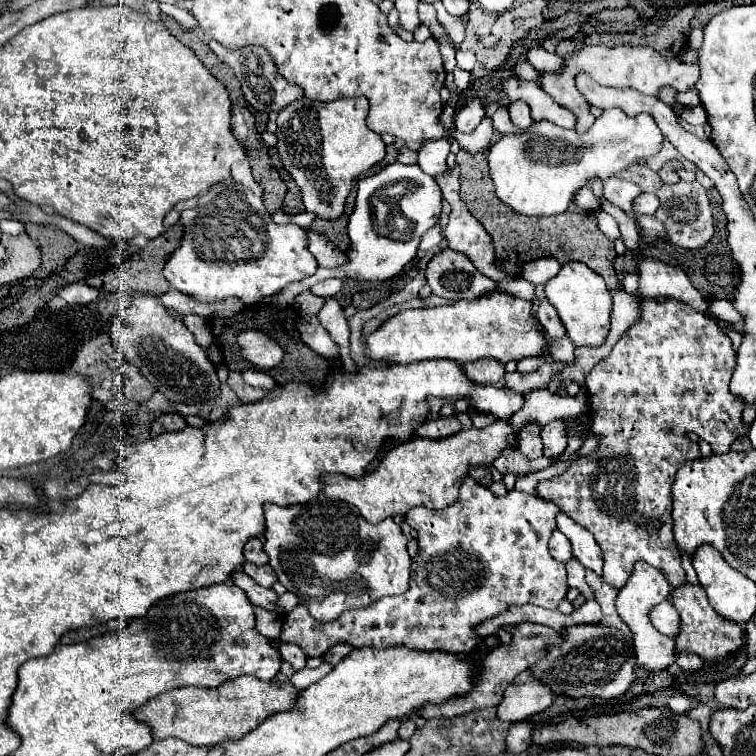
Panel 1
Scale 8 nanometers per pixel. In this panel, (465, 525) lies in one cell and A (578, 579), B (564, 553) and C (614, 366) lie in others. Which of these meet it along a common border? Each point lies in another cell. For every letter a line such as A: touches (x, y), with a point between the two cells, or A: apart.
A: touches (567, 575)
B: touches (550, 552)
C: touches (549, 500)

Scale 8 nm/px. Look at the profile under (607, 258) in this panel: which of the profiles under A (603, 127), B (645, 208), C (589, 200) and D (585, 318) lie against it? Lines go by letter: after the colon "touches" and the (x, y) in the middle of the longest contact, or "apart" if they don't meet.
A: touches (510, 206)
B: apart
C: touches (582, 208)
D: touches (592, 269)

